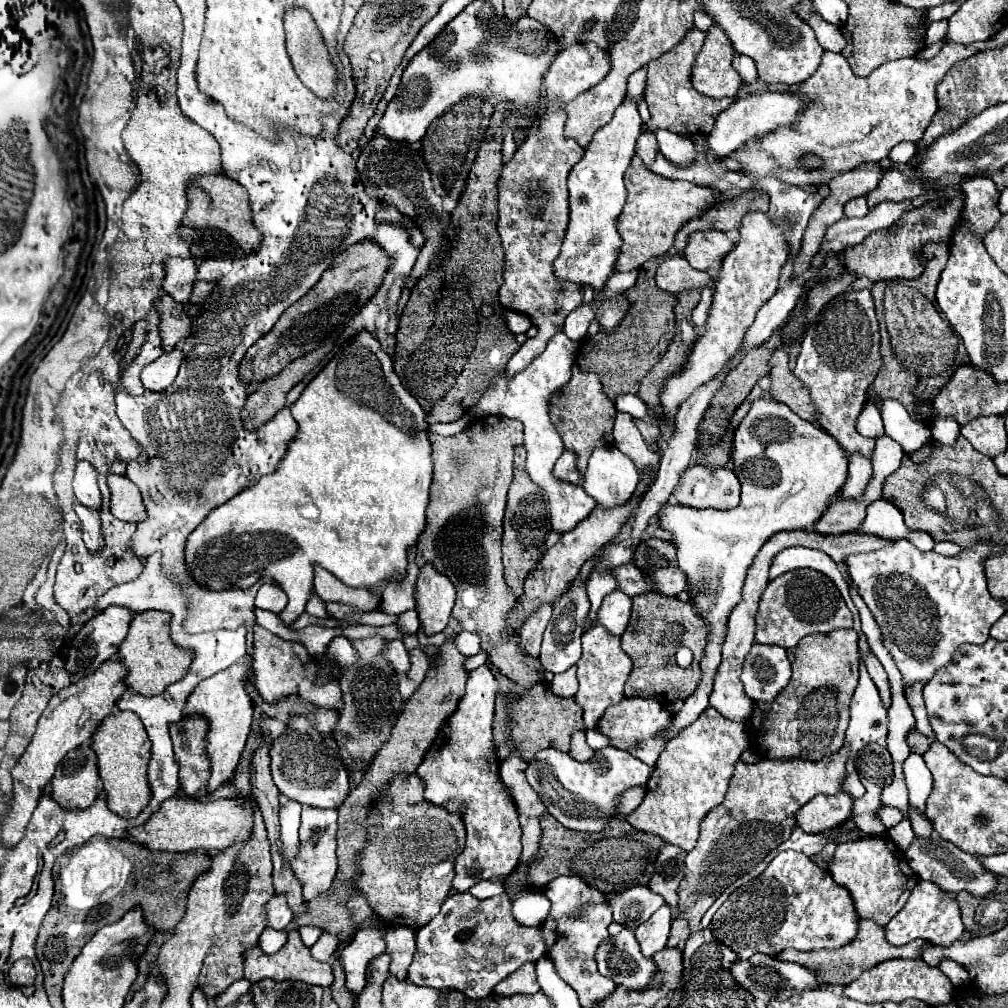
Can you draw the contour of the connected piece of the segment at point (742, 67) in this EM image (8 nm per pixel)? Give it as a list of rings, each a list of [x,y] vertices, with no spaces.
[[[734,52],[734,60],[732,60],[732,66],[734,70],[740,74],[740,78],[746,82],[746,84],[754,84],[758,80],[758,70],[756,70],[756,62],[744,54],[738,54]]]

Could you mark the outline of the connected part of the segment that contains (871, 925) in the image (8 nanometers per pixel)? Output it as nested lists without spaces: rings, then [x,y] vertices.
[[[860,920],[860,928],[856,934],[856,940],[852,940],[852,944],[846,944],[844,948],[838,948],[836,952],[782,952],[778,958],[780,960],[788,960],[788,962],[798,962],[798,964],[806,964],[808,968],[816,968],[818,972],[822,972],[822,980],[824,984],[848,984],[858,980],[858,976],[864,970],[870,970],[874,966],[878,966],[880,962],[892,960],[892,958],[922,958],[922,948],[926,946],[926,940],[912,940],[904,946],[894,946],[886,940],[886,932],[882,926],[878,926],[872,920]]]

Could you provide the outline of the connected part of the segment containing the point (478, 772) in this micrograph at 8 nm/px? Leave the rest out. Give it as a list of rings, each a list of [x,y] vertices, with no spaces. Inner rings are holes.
[[[486,666],[472,670],[466,694],[458,704],[458,712],[454,712],[438,732],[438,738],[426,752],[424,762],[418,766],[418,776],[426,780],[426,800],[464,814],[466,848],[456,858],[456,876],[452,880],[454,892],[468,892],[482,880],[508,876],[522,856],[522,828],[518,812],[498,778],[500,760],[496,758],[492,744],[496,692],[498,684]]]

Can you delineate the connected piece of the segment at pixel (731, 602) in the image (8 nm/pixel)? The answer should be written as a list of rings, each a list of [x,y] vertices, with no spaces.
[[[772,398],[754,400],[750,412],[738,424],[732,462],[742,482],[740,506],[732,510],[708,508],[702,512],[698,508],[666,502],[656,514],[660,528],[670,532],[670,542],[678,550],[678,562],[680,570],[686,574],[686,590],[692,606],[708,626],[706,650],[700,658],[700,684],[694,694],[684,700],[682,710],[672,716],[670,726],[662,734],[664,740],[678,736],[692,724],[692,710],[708,708],[714,676],[722,660],[728,616],[742,600],[746,572],[764,542],[780,530],[810,530],[826,514],[830,508],[828,500],[840,492],[848,476],[848,452],[840,442]]]

